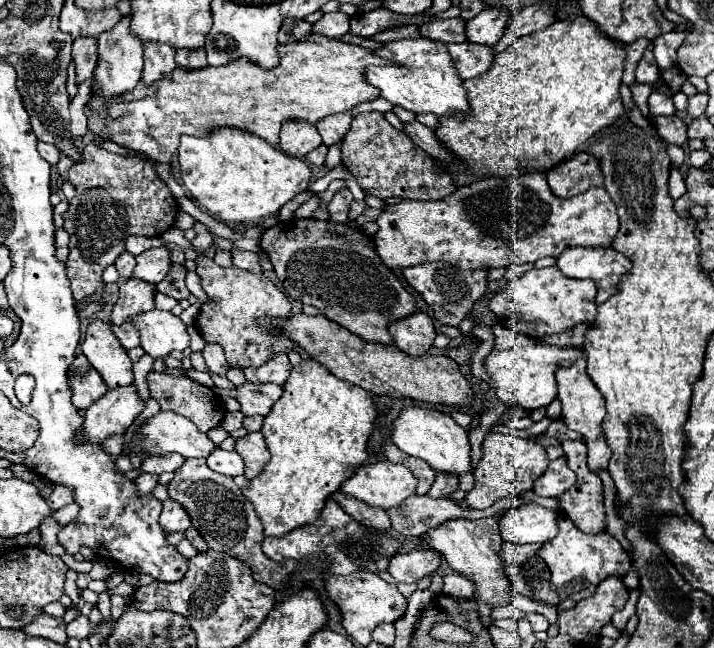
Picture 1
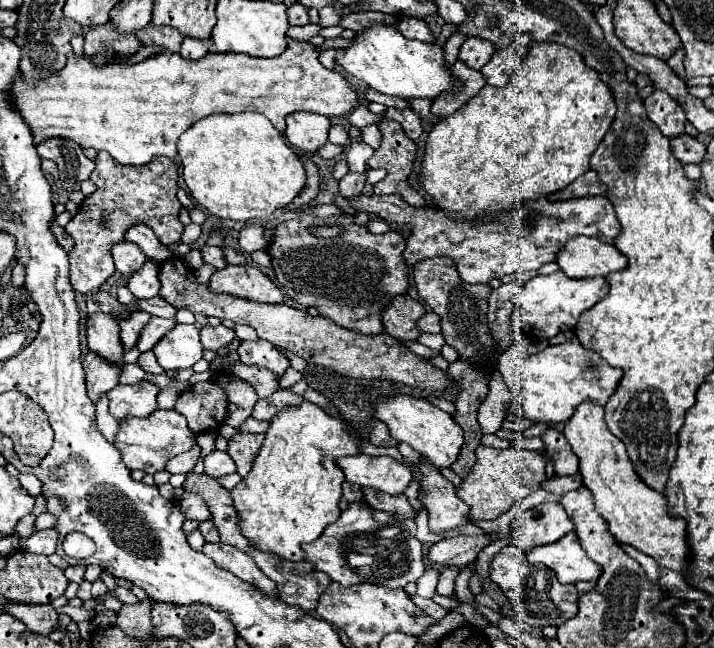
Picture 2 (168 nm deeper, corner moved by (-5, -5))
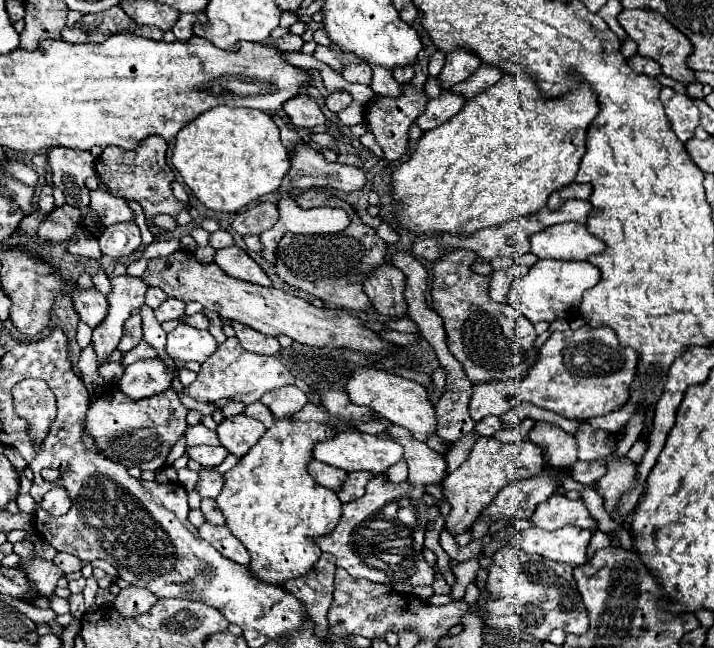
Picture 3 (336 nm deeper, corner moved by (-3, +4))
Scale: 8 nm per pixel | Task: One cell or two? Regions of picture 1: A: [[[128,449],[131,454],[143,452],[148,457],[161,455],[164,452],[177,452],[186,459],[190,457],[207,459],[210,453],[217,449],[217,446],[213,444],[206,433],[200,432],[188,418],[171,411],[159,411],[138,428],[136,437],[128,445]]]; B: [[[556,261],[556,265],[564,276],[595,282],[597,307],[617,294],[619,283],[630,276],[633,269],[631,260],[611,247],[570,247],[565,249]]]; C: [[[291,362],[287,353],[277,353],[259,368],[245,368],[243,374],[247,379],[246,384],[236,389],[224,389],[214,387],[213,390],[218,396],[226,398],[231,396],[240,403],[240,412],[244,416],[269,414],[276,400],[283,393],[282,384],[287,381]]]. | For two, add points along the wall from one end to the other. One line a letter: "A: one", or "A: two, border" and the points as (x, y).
A: one
B: one
C: two, border (247, 381), (253, 383), (271, 382), (281, 386)

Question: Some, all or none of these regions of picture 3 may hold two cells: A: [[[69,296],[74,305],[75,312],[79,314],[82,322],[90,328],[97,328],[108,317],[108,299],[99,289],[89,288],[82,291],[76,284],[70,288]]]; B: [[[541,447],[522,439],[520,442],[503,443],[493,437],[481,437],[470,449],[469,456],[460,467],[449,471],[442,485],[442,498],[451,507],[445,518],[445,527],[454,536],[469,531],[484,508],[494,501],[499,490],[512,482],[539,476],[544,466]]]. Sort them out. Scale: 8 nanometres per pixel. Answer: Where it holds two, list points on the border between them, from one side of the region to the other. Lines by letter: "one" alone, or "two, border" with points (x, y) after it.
A: one
B: one

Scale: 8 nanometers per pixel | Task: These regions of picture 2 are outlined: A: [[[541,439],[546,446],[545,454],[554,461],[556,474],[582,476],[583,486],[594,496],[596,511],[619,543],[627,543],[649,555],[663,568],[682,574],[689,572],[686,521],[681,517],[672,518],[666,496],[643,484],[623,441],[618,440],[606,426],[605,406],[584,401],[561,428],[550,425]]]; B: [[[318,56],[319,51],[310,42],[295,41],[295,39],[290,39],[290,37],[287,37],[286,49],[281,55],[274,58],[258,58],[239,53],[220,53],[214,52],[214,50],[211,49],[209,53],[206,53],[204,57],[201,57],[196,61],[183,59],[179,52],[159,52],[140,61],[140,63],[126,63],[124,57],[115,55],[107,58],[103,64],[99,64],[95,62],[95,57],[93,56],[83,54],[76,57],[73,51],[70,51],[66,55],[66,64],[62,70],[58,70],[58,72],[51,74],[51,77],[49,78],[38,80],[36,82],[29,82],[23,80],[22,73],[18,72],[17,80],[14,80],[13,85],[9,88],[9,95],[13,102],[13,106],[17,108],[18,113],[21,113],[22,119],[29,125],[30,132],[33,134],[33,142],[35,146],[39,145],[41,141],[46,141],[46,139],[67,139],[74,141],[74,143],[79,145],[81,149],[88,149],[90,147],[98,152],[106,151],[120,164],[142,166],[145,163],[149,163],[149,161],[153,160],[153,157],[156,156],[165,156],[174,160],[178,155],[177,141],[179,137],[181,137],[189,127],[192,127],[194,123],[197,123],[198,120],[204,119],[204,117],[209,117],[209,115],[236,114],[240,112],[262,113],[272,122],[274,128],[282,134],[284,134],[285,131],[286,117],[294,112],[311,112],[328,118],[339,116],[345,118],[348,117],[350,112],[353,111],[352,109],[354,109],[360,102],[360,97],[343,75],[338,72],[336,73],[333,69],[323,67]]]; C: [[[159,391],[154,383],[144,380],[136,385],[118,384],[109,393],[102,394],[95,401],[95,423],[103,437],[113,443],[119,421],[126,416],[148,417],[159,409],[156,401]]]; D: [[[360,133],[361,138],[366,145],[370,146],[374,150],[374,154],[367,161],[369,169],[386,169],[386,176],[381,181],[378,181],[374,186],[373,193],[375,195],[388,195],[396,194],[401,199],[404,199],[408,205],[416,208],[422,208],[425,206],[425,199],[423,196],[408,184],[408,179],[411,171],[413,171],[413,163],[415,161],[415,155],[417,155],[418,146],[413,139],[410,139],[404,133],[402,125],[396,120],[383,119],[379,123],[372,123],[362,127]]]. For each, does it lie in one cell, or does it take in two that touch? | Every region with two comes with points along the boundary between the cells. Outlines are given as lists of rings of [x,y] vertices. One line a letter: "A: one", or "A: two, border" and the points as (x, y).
A: two, border (561, 427), (563, 436), (577, 457), (578, 473)
B: one
C: two, border (107, 393), (108, 410), (118, 422)
D: two, border (379, 123), (380, 140), (375, 150)

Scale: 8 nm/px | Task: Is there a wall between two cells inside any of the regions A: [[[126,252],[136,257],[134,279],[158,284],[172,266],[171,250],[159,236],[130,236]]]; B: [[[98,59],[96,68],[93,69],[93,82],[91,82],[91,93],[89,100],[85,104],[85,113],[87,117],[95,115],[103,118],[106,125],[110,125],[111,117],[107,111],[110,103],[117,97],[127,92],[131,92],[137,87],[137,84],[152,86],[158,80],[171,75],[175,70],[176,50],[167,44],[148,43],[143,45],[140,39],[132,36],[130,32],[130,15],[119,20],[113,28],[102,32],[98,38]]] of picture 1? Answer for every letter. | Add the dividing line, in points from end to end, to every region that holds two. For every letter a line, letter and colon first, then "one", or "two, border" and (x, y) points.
A: two, border (165, 245), (149, 247), (135, 256)
B: two, border (144, 45), (143, 64), (140, 82)

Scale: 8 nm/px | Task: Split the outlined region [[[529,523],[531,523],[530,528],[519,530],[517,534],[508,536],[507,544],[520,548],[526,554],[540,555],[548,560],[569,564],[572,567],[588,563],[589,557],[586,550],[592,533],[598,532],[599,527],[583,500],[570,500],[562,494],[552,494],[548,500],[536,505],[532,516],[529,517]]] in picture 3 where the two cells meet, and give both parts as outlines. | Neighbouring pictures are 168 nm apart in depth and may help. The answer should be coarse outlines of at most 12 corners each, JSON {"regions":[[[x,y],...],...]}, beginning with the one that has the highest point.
{"regions":[[[559,493],[537,504],[531,527],[599,530],[583,500]],[[530,527],[508,536],[526,554],[587,564],[589,530]]]}

